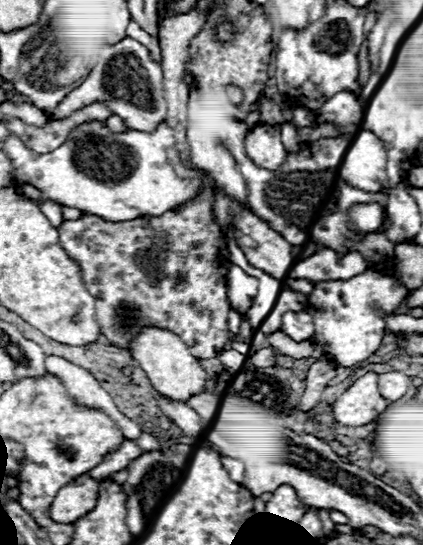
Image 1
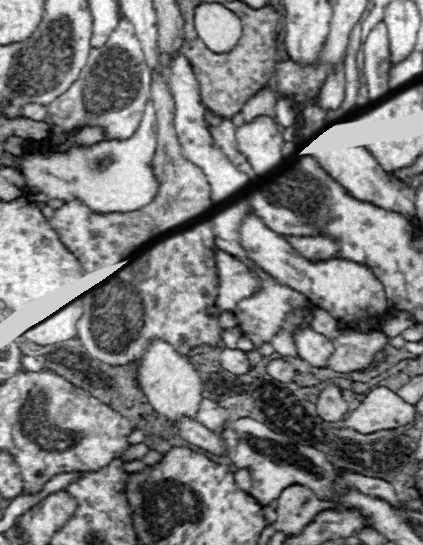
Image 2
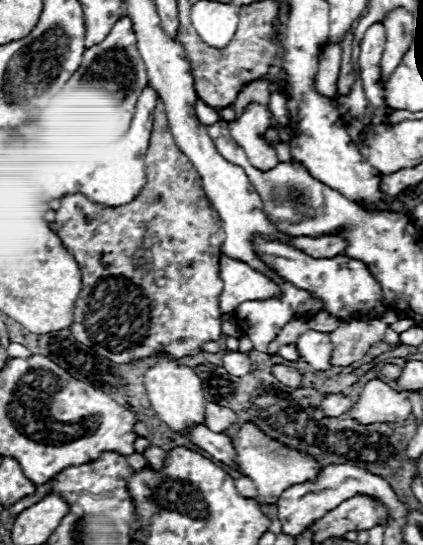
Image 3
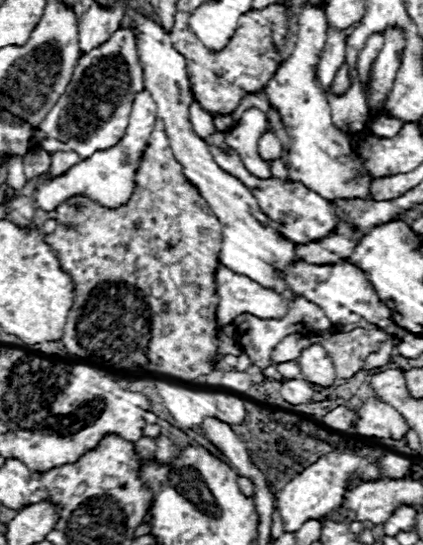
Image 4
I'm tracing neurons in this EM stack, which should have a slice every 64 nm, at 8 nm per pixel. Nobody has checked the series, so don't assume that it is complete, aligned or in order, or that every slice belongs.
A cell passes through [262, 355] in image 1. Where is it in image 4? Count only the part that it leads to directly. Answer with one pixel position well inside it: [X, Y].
[295, 391]

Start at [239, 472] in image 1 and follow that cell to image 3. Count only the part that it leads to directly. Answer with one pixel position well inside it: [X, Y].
[245, 486]

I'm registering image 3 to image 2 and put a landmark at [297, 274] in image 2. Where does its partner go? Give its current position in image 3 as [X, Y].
[298, 273]

